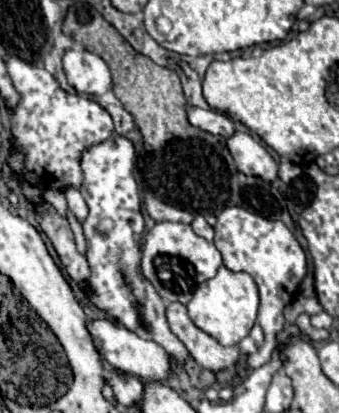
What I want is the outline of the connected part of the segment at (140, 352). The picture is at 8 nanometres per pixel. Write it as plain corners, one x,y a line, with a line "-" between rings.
99,318
99,320
91,320
87,322
89,334
93,336
93,340
97,342
97,350
99,354
117,370
125,372
125,374
133,374
139,376
143,380
167,380
171,370
169,370
169,354
155,342
151,340
143,340
139,338
135,332
127,330
125,326
113,324
111,320

